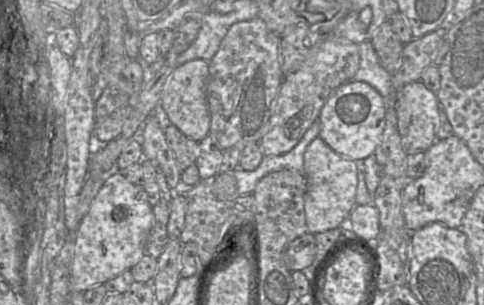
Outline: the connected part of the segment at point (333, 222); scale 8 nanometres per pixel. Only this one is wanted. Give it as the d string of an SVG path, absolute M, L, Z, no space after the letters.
M316 137L304 153L303 172L307 180L305 193L305 216L307 233L317 234L347 224L356 206L358 170L353 160L343 158L320 137Z

